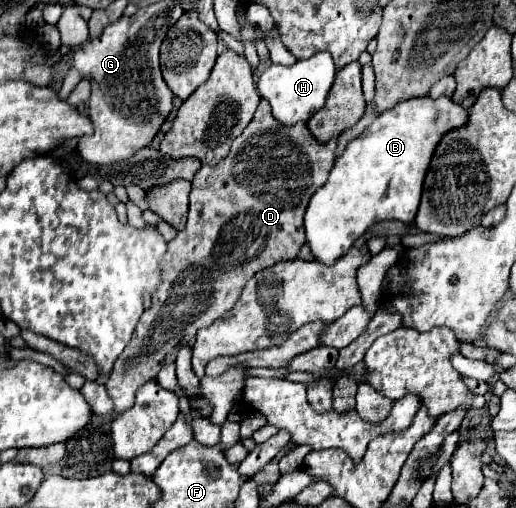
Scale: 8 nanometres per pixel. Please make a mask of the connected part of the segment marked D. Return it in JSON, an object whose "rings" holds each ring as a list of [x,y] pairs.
{"rings":[[[261,99],[251,123],[239,137],[233,139],[229,155],[217,165],[213,167],[203,165],[197,171],[191,189],[189,219],[185,229],[179,231],[177,237],[169,241],[165,263],[161,263],[161,285],[153,295],[153,305],[149,311],[141,315],[141,321],[137,323],[131,341],[127,343],[125,351],[117,357],[109,381],[105,383],[107,393],[113,401],[113,417],[133,407],[137,389],[147,381],[153,381],[165,365],[175,363],[179,349],[187,345],[189,339],[193,339],[201,327],[209,327],[213,321],[217,321],[225,311],[229,311],[235,305],[237,295],[241,295],[241,289],[257,271],[275,265],[277,261],[295,259],[297,251],[305,243],[303,239],[305,205],[309,203],[313,189],[325,183],[325,175],[329,173],[335,159],[337,139],[339,137],[331,137],[327,143],[321,143],[311,135],[305,123],[297,123],[293,127],[277,123],[271,115],[269,103]]]}

